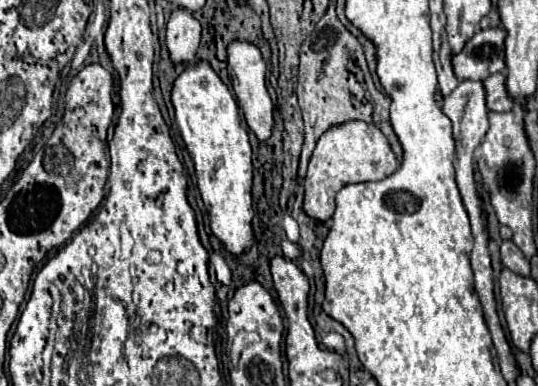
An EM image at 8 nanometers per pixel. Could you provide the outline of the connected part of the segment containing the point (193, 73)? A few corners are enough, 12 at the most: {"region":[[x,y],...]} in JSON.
{"region":[[206,60],[172,84],[214,236],[254,244],[252,148]]}

